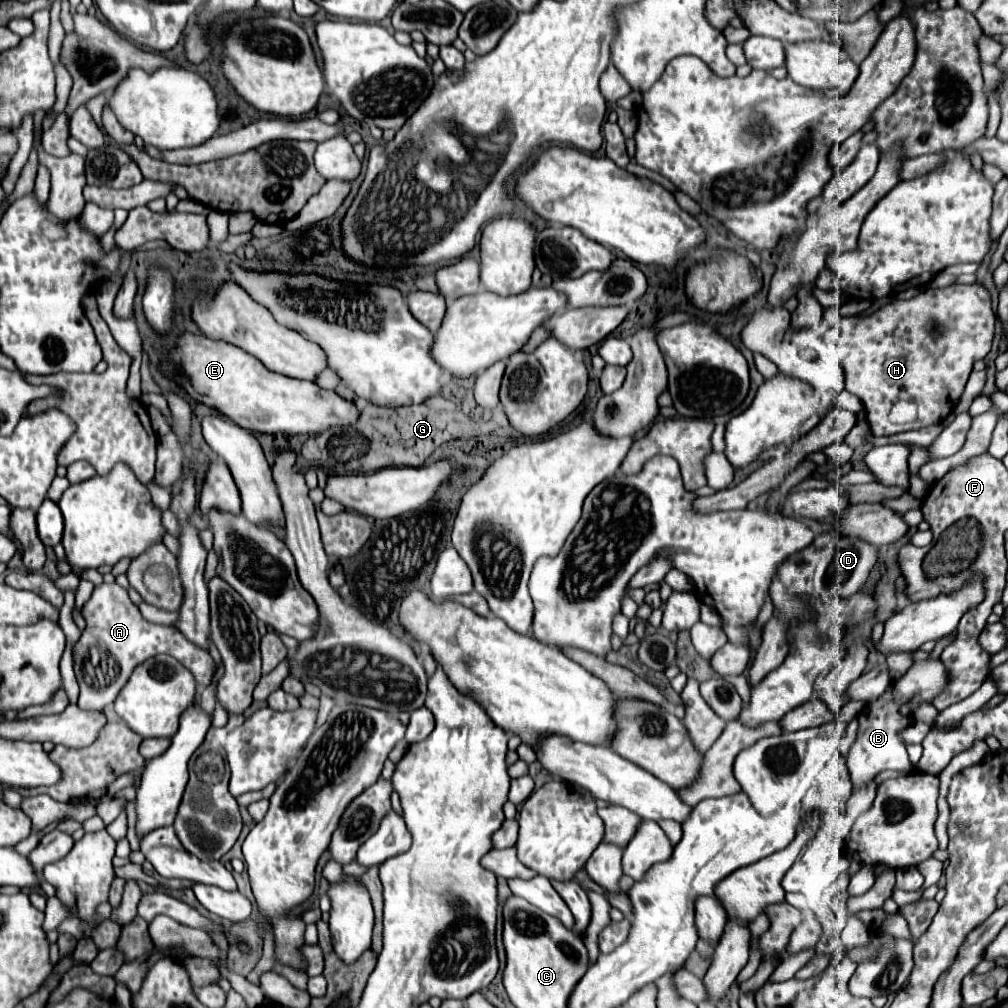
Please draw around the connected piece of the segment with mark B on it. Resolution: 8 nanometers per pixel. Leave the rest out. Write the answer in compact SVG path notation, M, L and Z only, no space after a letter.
M916 660L902 678L894 680L886 688L886 692L880 698L876 698L874 702L868 702L864 706L864 710L858 714L858 736L856 736L856 742L852 744L852 748L848 752L848 770L850 770L850 778L852 778L854 788L870 782L882 770L910 770L912 768L912 764L908 760L908 754L906 754L904 740L902 740L902 730L912 724L916 708L920 704L930 704L946 688L946 684L948 684L948 670L942 666L940 660Z

